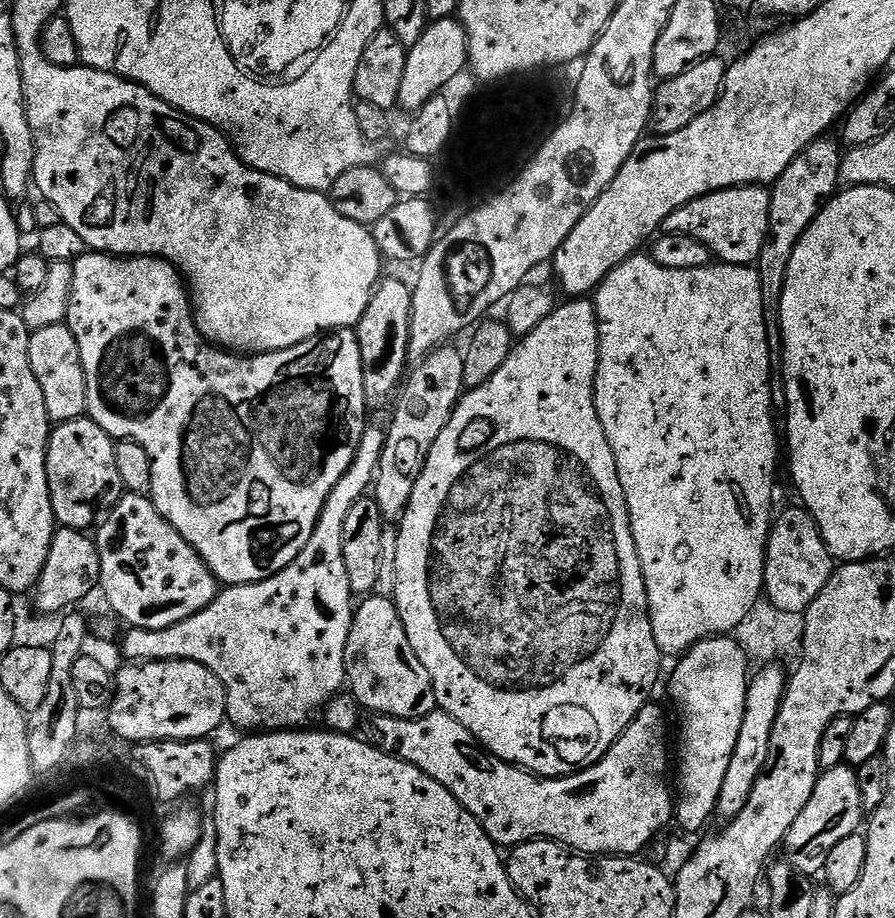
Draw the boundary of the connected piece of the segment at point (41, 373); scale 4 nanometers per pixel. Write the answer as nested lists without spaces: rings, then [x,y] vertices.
[[[67,323],[42,326],[28,337],[30,370],[42,386],[42,402],[46,402],[46,414],[53,425],[77,420],[88,410],[86,398],[86,370],[82,370],[82,350],[78,350],[78,338],[68,329]]]

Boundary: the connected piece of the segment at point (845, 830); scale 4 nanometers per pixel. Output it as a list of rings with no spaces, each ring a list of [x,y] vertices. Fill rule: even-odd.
[[[841,762],[834,768],[821,771],[816,779],[814,794],[810,794],[810,802],[802,806],[802,814],[794,821],[794,826],[784,836],[782,852],[785,852],[787,863],[794,865],[806,876],[815,877],[823,873],[826,858],[842,838],[857,835],[856,828],[865,819],[866,813],[862,806],[862,794],[858,790],[856,769]]]

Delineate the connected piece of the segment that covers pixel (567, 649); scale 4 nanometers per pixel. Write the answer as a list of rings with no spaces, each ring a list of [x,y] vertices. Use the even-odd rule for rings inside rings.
[[[572,298],[572,299],[569,299],[569,300],[568,300],[568,301],[567,301],[567,302],[564,302],[564,303],[561,303],[561,304],[560,304],[560,305],[559,305],[559,306],[558,306],[558,307],[557,307],[557,308],[555,308],[555,310],[554,310],[554,311],[553,311],[553,312],[552,312],[552,313],[551,313],[551,314],[550,314],[550,318],[546,318],[546,322],[542,322],[542,326],[538,326],[538,330],[534,330],[534,331],[533,331],[533,332],[531,332],[531,334],[530,334],[530,335],[529,335],[529,336],[526,336],[526,337],[523,337],[523,339],[521,339],[521,340],[520,340],[520,341],[519,341],[519,343],[517,343],[517,344],[516,344],[516,345],[515,345],[515,347],[513,347],[513,349],[512,349],[512,352],[511,352],[511,353],[510,353],[510,354],[509,354],[509,356],[508,356],[508,357],[507,357],[507,358],[506,358],[506,362],[502,362],[502,366],[501,366],[501,368],[500,368],[500,369],[498,369],[498,374],[494,374],[494,378],[490,378],[490,382],[486,382],[486,383],[484,383],[484,385],[483,385],[483,386],[478,386],[478,387],[477,387],[477,388],[469,388],[469,389],[467,389],[467,391],[465,391],[465,393],[464,393],[464,395],[463,395],[463,396],[461,396],[461,398],[460,398],[460,401],[459,401],[459,402],[458,402],[458,403],[457,403],[457,404],[456,404],[456,409],[455,409],[455,410],[454,410],[454,414],[453,414],[453,415],[452,415],[452,417],[451,417],[451,418],[450,418],[450,422],[446,422],[446,430],[442,430],[442,434],[438,434],[438,442],[434,442],[434,450],[430,450],[430,458],[426,458],[426,466],[425,466],[425,467],[424,467],[424,469],[423,469],[423,470],[422,470],[422,474],[421,474],[421,475],[420,475],[420,477],[419,477],[419,478],[418,478],[418,482],[417,482],[417,483],[416,483],[416,485],[415,485],[415,486],[414,486],[414,494],[410,494],[410,502],[409,502],[409,503],[408,503],[408,508],[407,508],[407,510],[406,510],[406,511],[404,511],[404,515],[403,515],[403,516],[401,516],[401,517],[400,517],[400,519],[399,519],[399,521],[398,521],[398,527],[400,527],[400,533],[398,533],[398,534],[397,534],[397,536],[396,536],[396,593],[394,593],[394,599],[395,599],[395,602],[396,602],[396,609],[397,609],[397,610],[398,610],[398,614],[399,614],[399,615],[400,615],[400,617],[401,617],[401,618],[402,618],[402,626],[406,626],[406,638],[410,638],[410,646],[411,646],[411,647],[412,647],[412,649],[413,649],[413,650],[414,650],[414,654],[418,654],[418,662],[422,662],[422,666],[426,666],[426,674],[430,674],[430,682],[431,682],[431,683],[432,683],[432,685],[433,685],[433,686],[434,686],[434,694],[435,694],[435,695],[436,695],[436,706],[437,706],[437,709],[439,709],[439,711],[442,711],[442,712],[445,712],[445,713],[446,713],[446,714],[447,714],[447,716],[449,716],[449,717],[450,717],[450,718],[454,718],[454,719],[455,719],[455,720],[457,720],[457,721],[458,721],[458,722],[462,722],[462,726],[466,726],[466,730],[470,730],[470,734],[471,734],[471,735],[472,735],[472,739],[473,739],[473,740],[475,740],[475,741],[476,741],[476,743],[477,743],[477,744],[479,744],[479,745],[480,745],[480,747],[481,747],[481,748],[483,748],[483,749],[484,749],[484,751],[485,751],[485,752],[490,752],[490,753],[492,753],[492,755],[493,755],[493,756],[497,756],[497,757],[498,757],[498,759],[499,759],[499,760],[504,760],[504,761],[505,761],[505,762],[507,762],[507,764],[514,764],[514,765],[516,765],[516,767],[517,767],[517,768],[523,768],[523,769],[524,769],[524,771],[526,771],[526,772],[530,772],[530,773],[532,773],[532,775],[533,775],[533,776],[538,776],[538,777],[541,777],[541,778],[555,778],[555,777],[557,777],[557,776],[570,776],[570,775],[572,775],[572,773],[574,773],[574,772],[579,772],[579,771],[580,771],[580,769],[582,769],[582,768],[590,768],[590,767],[592,767],[592,765],[594,765],[594,764],[596,764],[596,763],[597,763],[597,762],[598,762],[598,761],[600,761],[600,759],[601,759],[601,758],[602,758],[602,757],[604,757],[604,755],[605,755],[605,754],[607,754],[607,753],[608,753],[608,752],[609,752],[609,751],[610,751],[610,749],[611,749],[611,748],[613,748],[613,747],[614,747],[614,746],[615,746],[615,744],[616,744],[616,740],[617,740],[617,738],[619,738],[619,737],[620,737],[620,735],[622,735],[622,734],[623,734],[623,733],[624,733],[624,731],[625,731],[625,730],[626,730],[626,729],[627,729],[627,728],[628,728],[628,727],[629,727],[629,726],[630,726],[630,722],[631,722],[631,721],[632,721],[632,720],[633,720],[633,719],[634,719],[634,717],[636,717],[636,715],[637,715],[637,714],[638,714],[638,713],[639,713],[639,712],[641,712],[641,710],[642,710],[642,709],[644,709],[644,706],[645,706],[645,704],[647,704],[647,703],[649,703],[649,701],[651,701],[651,700],[652,700],[652,699],[653,699],[653,696],[652,696],[652,691],[654,691],[654,690],[655,690],[655,688],[656,688],[656,683],[658,683],[658,682],[659,682],[659,680],[660,680],[660,660],[661,660],[661,661],[662,661],[662,653],[661,653],[661,651],[660,651],[660,648],[659,648],[659,646],[658,646],[658,645],[656,645],[656,643],[655,643],[655,642],[654,642],[654,630],[653,630],[653,629],[652,629],[652,619],[651,619],[651,618],[650,618],[650,614],[649,614],[649,613],[648,613],[648,595],[647,595],[647,594],[646,594],[646,590],[645,590],[645,589],[644,589],[644,581],[643,581],[643,579],[640,579],[640,578],[635,578],[635,579],[636,579],[636,580],[628,580],[628,581],[626,581],[626,582],[625,582],[625,584],[624,584],[624,585],[622,585],[622,586],[621,586],[621,588],[620,588],[620,556],[619,556],[619,554],[618,554],[618,553],[616,553],[616,552],[612,552],[612,553],[610,553],[610,554],[609,554],[609,556],[608,556],[608,551],[610,551],[610,550],[611,550],[611,548],[612,548],[612,544],[613,544],[613,546],[614,546],[614,547],[616,547],[616,548],[628,548],[628,550],[632,550],[632,549],[635,549],[635,547],[636,547],[636,543],[635,543],[635,542],[634,542],[634,534],[633,534],[633,533],[632,533],[632,527],[631,527],[631,526],[630,526],[630,518],[629,518],[629,517],[628,517],[628,507],[627,507],[627,506],[626,506],[626,498],[625,498],[625,497],[624,497],[624,491],[623,491],[623,490],[622,490],[622,482],[621,482],[621,481],[620,481],[620,479],[619,479],[619,478],[618,478],[618,466],[617,466],[617,465],[616,465],[616,463],[615,463],[615,462],[614,462],[614,458],[613,458],[613,457],[612,457],[612,451],[611,451],[611,450],[610,450],[610,446],[609,446],[609,445],[608,445],[608,443],[607,443],[607,442],[606,442],[606,434],[605,434],[605,433],[604,433],[604,431],[603,431],[603,430],[602,430],[602,422],[601,422],[601,421],[600,421],[600,419],[599,419],[599,418],[598,418],[598,410],[597,410],[597,409],[596,409],[596,371],[597,371],[597,370],[598,370],[598,362],[599,362],[599,361],[600,361],[600,323],[599,323],[599,322],[598,322],[598,318],[597,318],[597,317],[596,317],[596,306],[595,306],[595,303],[593,303],[593,301],[592,301],[592,300],[591,300],[591,299],[588,299],[588,298]],[[564,464],[584,464],[584,468],[585,468],[585,469],[584,469],[584,468],[576,468],[576,469],[572,469],[572,468],[567,468],[567,466],[566,466],[566,465],[564,465]],[[587,471],[588,471],[588,472],[592,472],[592,480],[593,480],[593,482],[594,482],[594,483],[596,483],[596,488],[597,488],[597,490],[598,490],[598,491],[600,491],[600,496],[599,496],[599,494],[598,494],[598,493],[596,493],[596,492],[595,492],[595,490],[594,490],[594,489],[592,489],[592,484],[591,484],[591,482],[590,482],[590,481],[588,481],[588,472],[587,472]],[[556,507],[560,507],[560,508],[564,508],[564,507],[565,507],[565,508],[564,508],[564,512],[565,512],[565,516],[564,516],[564,524],[565,524],[565,526],[566,526],[566,527],[568,527],[568,528],[572,528],[572,527],[576,527],[576,528],[580,528],[580,532],[581,532],[581,534],[582,534],[582,535],[584,535],[584,536],[588,536],[588,540],[556,540],[556,536],[555,536],[555,534],[554,534],[554,533],[552,533],[552,532],[548,532],[548,515],[550,515],[550,514],[551,514],[551,512],[552,512],[552,511],[554,511],[554,510],[555,510],[555,508],[556,508]],[[608,524],[609,524],[609,526],[610,526],[610,527],[612,527],[612,544],[611,544],[611,542],[610,542],[610,541],[608,541]]]

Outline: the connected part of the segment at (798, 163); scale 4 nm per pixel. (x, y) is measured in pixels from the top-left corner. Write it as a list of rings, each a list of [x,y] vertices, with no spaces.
[[[821,138],[810,142],[798,158],[782,170],[782,174],[777,178],[776,183],[770,188],[770,222],[766,230],[766,242],[762,244],[762,250],[759,251],[759,258],[756,263],[756,269],[759,274],[759,281],[762,285],[762,306],[764,312],[769,314],[778,314],[781,310],[782,290],[785,289],[786,272],[789,270],[790,259],[793,258],[794,246],[806,234],[806,230],[814,222],[814,218],[824,209],[825,204],[836,195],[841,187],[840,183],[840,157],[842,148],[839,143],[828,140],[832,138]]]

